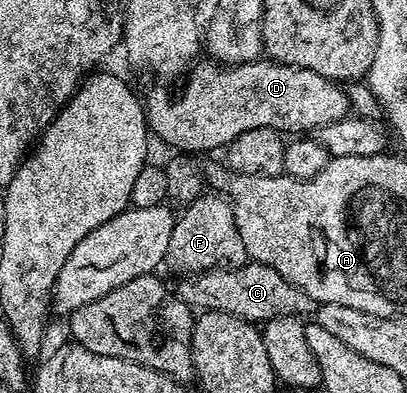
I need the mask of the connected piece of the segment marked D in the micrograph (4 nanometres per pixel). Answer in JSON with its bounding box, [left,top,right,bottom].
[144,58,351,154]

